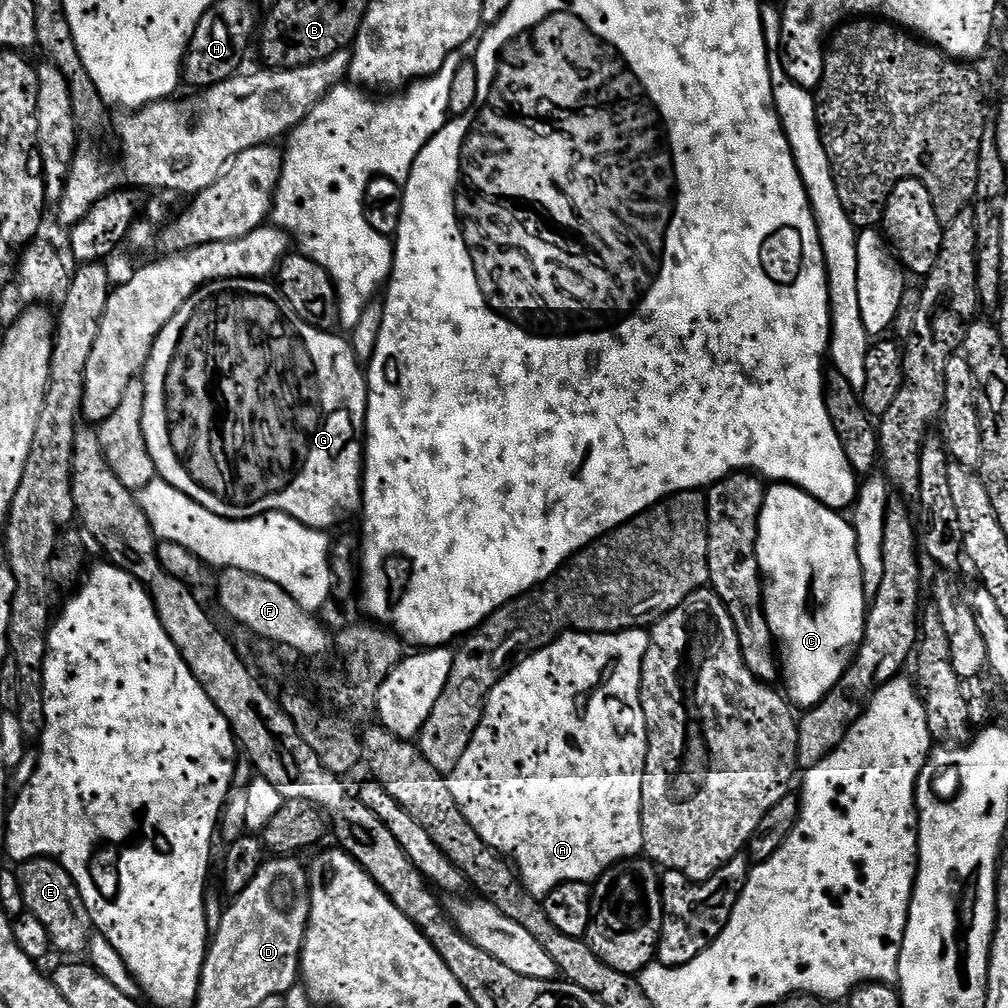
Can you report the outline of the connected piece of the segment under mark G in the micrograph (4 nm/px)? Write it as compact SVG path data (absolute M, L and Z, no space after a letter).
M267 279L215 280L212 284L202 286L184 303L182 310L178 310L178 314L174 314L174 318L170 318L170 322L166 322L162 334L158 334L158 338L154 342L148 364L144 367L142 373L142 379L144 381L144 441L150 450L150 456L154 458L154 462L156 463L156 474L159 479L170 482L170 486L182 490L182 494L194 498L194 502L206 506L206 510L210 510L222 518L249 520L267 512L281 512L311 528L332 530L335 524L346 523L355 512L357 515L361 511L364 502L364 446L366 443L366 425L368 423L368 378L365 369L362 367L362 361L356 357L351 343L345 337L343 340L342 337L336 336L337 333L335 331L323 332L321 328L310 326L288 305L284 295L280 293L279 287L272 286L269 292L264 292L268 288L268 283L269 281Z

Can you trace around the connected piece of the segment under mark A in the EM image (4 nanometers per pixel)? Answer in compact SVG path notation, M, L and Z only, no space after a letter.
M632 628L629 632L567 632L553 644L540 648L533 656L521 660L500 679L498 686L492 688L484 704L482 722L466 746L466 754L458 758L458 766L447 777L450 794L462 810L466 822L495 852L510 858L521 884L528 889L531 896L543 898L560 884L566 882L595 882L607 868L612 868L622 860L639 857L644 850L642 838L642 778L648 753L648 727L646 714L642 710L640 687L642 686L642 666L648 649L647 631Z

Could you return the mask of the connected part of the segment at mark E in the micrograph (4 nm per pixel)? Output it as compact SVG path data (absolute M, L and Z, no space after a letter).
M46 856L29 858L19 865L18 875L24 907L31 916L44 923L52 939L53 949L57 953L59 951L87 953L88 943L92 941L94 935L92 919L86 910L86 902L82 902L74 878L70 878L70 874L60 862L50 860Z

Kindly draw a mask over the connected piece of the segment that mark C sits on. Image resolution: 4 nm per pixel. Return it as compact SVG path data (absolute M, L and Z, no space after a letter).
M776 482L764 493L762 514L758 526L758 542L756 543L758 566L760 567L764 590L764 613L778 649L778 664L782 669L782 680L784 676L784 684L788 687L788 692L786 691L787 699L800 710L813 708L815 704L822 702L822 698L826 698L836 689L836 684L844 677L844 673L847 672L849 664L852 663L855 657L857 648L864 640L864 622L868 618L870 600L864 591L864 583L862 582L862 566L858 562L858 550L856 549L856 531L845 517L843 520L840 516L843 515L837 509L826 507L822 501L816 500L810 494L799 491L793 484Z

